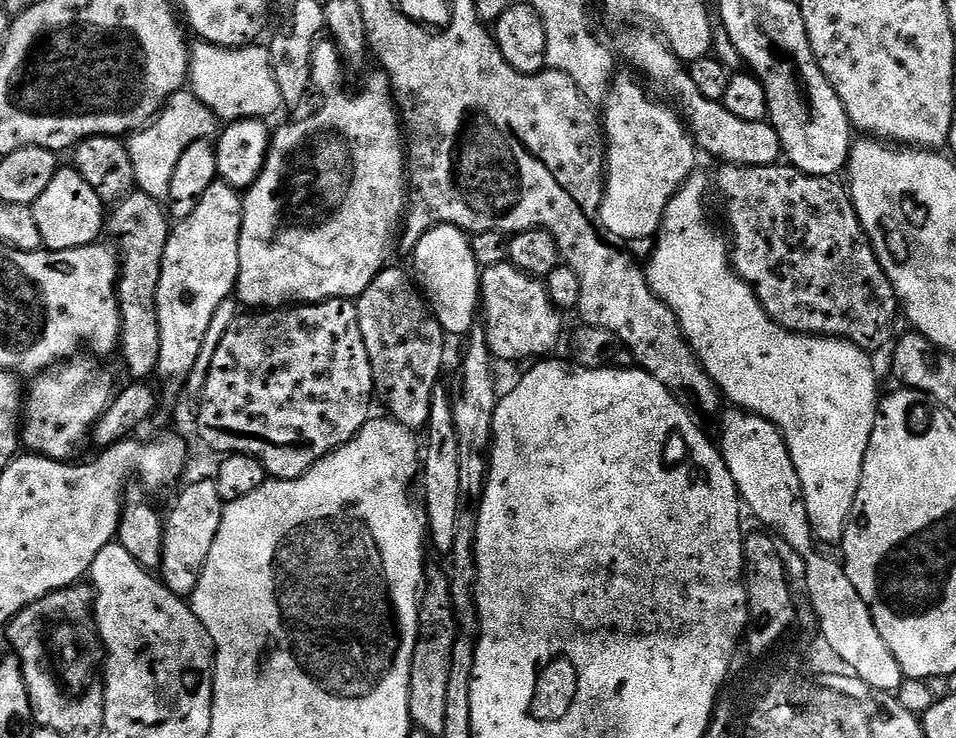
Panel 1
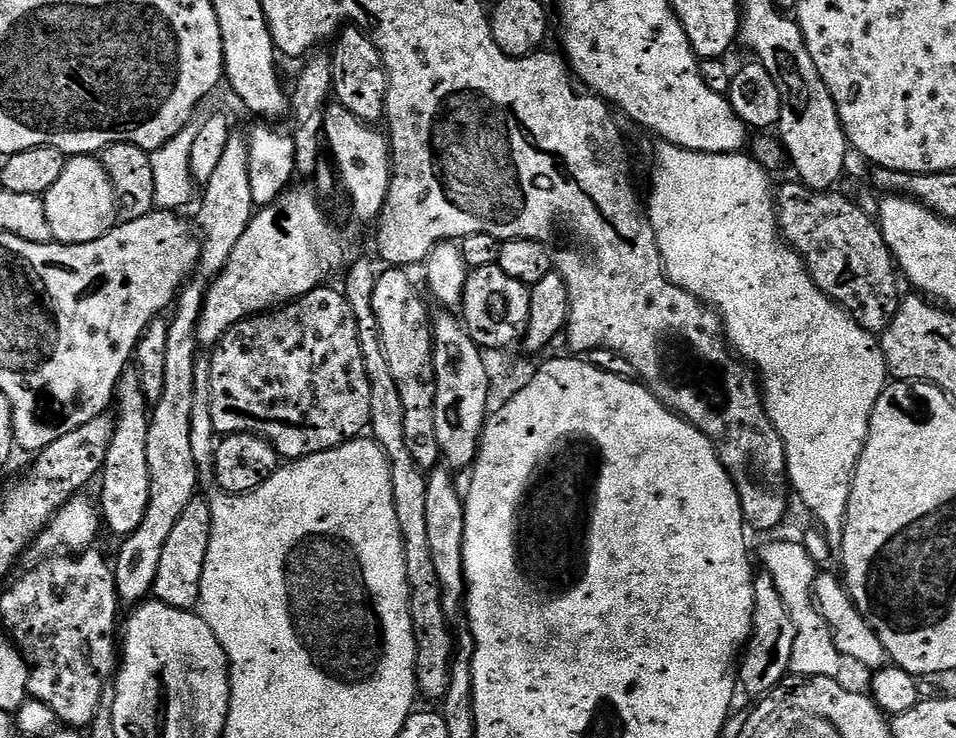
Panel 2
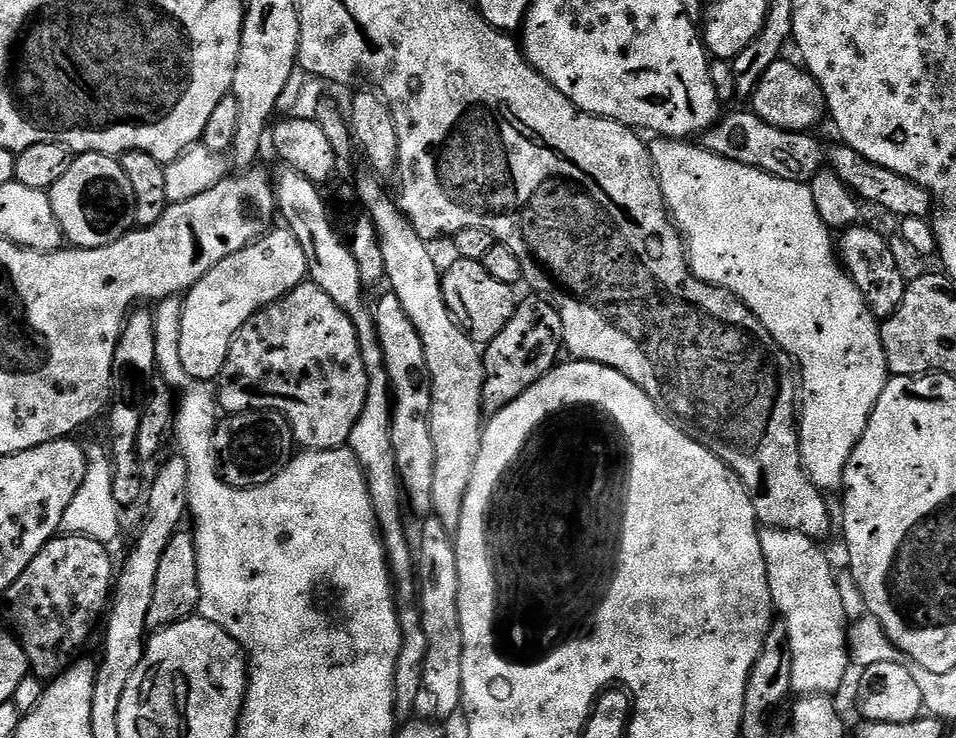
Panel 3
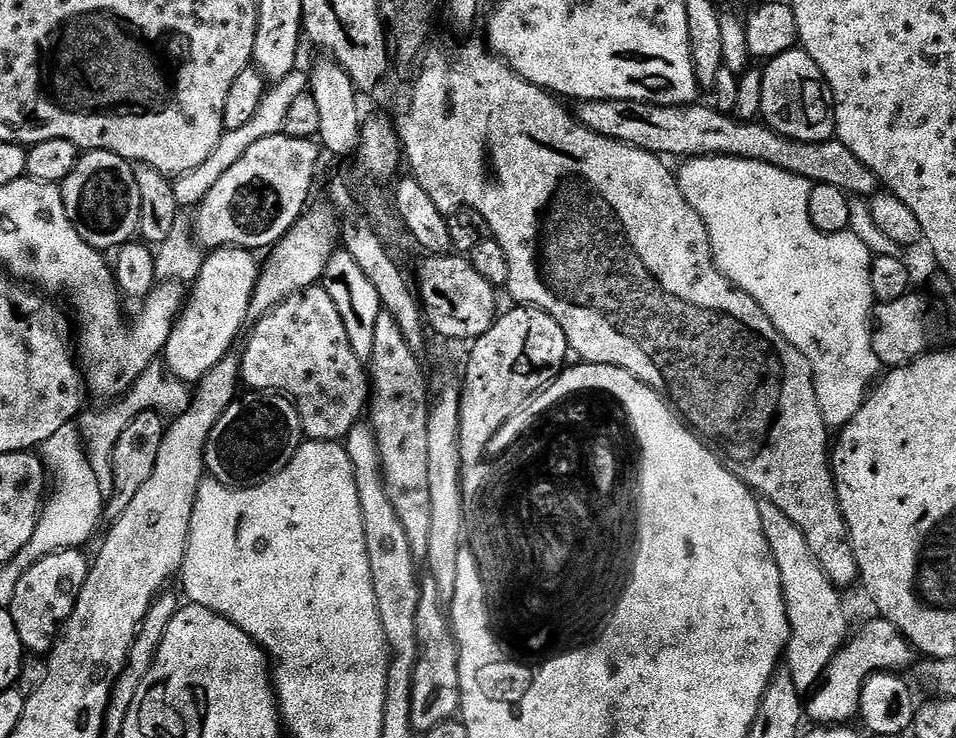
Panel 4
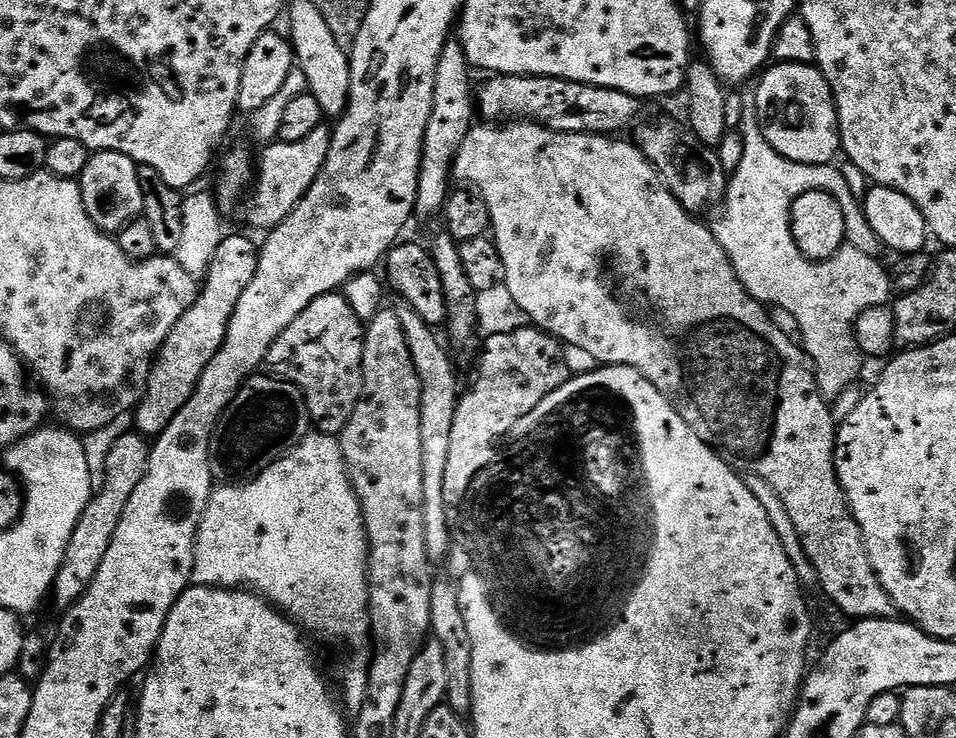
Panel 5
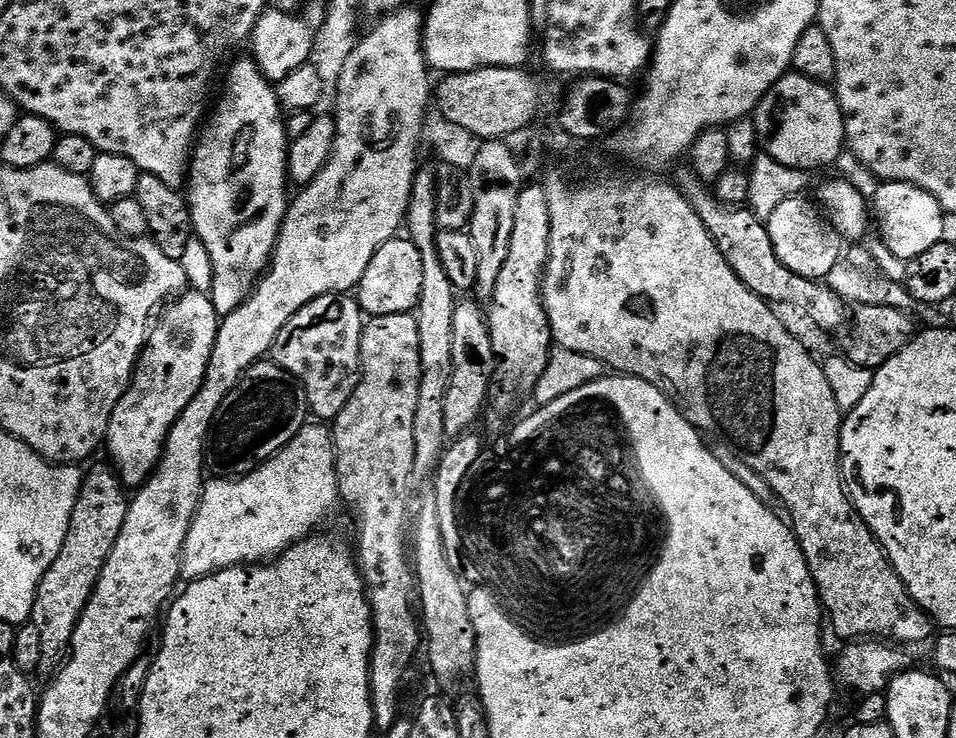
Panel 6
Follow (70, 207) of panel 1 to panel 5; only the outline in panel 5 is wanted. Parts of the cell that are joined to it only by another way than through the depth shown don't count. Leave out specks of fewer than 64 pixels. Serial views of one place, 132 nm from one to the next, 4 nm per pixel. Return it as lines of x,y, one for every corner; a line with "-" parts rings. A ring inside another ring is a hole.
96,152
89,155
86,170
78,177
82,206
90,214
90,222
103,232
121,232
130,221
137,219
144,211
142,186
138,182
138,165
126,154
117,152

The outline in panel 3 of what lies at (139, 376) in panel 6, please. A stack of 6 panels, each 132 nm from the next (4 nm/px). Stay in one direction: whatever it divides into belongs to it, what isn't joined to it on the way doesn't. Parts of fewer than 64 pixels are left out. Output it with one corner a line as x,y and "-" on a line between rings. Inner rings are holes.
276,226
264,233
260,239
247,244
238,254
222,258
196,285
188,289
183,297
184,309
181,318
181,338
178,349
182,367
192,379
215,381
226,362
230,342
242,330
242,326
261,308
281,300
286,293
305,283
308,276
308,256
302,250
298,238
287,226

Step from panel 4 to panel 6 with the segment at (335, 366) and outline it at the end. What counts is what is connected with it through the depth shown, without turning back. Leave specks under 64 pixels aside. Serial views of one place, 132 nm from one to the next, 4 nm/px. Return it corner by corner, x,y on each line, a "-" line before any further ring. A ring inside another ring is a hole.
331,292
314,298
278,334
272,343
271,359
276,361
278,367
286,370
306,390
306,398
311,415
320,422
332,422
338,414
342,414
342,406
350,402
354,390
360,381
360,343
366,323
365,313
360,310
359,299
347,292

